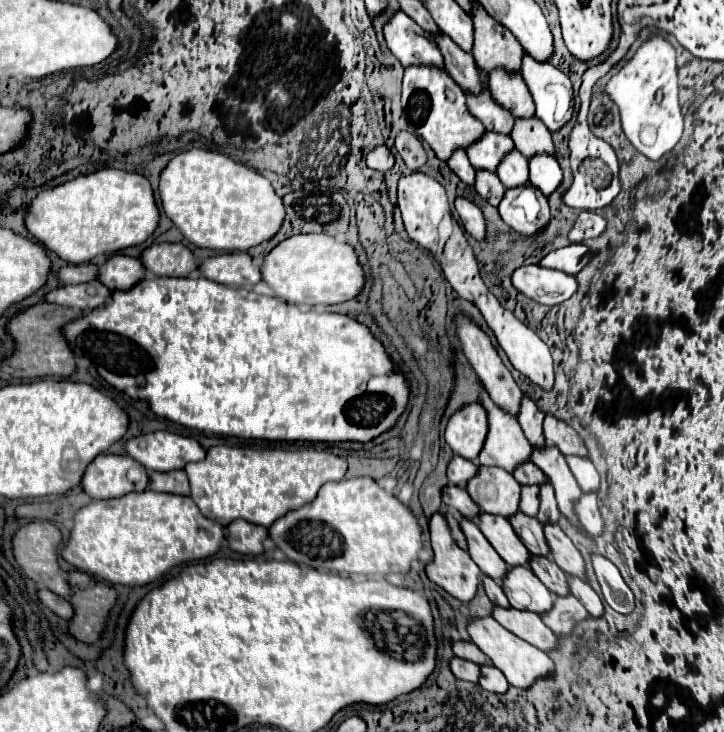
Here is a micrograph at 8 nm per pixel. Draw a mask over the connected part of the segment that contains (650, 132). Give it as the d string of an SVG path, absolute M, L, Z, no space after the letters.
M652 35L604 85L604 93L616 103L622 129L630 143L648 159L660 159L682 135L682 113L678 105L676 49L662 35Z

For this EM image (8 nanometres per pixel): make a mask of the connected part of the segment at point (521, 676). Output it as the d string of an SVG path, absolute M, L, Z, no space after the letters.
M480 617L480 619L470 619L468 625L466 625L466 631L472 639L472 643L482 649L494 667L498 667L504 677L508 679L510 685L514 687L520 687L520 689L526 689L530 687L538 677L546 677L552 673L554 665L552 661L548 659L548 655L536 647L532 647L530 643L524 643L524 639L516 637L514 633L510 633L508 629L504 629L498 621L494 621L492 617Z

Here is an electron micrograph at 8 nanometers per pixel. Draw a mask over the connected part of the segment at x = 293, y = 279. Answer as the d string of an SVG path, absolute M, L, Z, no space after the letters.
M294 235L280 241L262 265L262 281L274 291L280 301L306 305L334 305L356 297L364 285L364 273L348 243L336 241L330 235Z

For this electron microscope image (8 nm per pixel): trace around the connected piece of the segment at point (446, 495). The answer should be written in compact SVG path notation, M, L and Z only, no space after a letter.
M446 485L442 489L442 503L446 507L456 509L458 513L462 513L468 519L474 519L480 513L480 509L476 507L476 503L472 503L472 499L468 497L468 493L464 489L456 487L456 485Z

